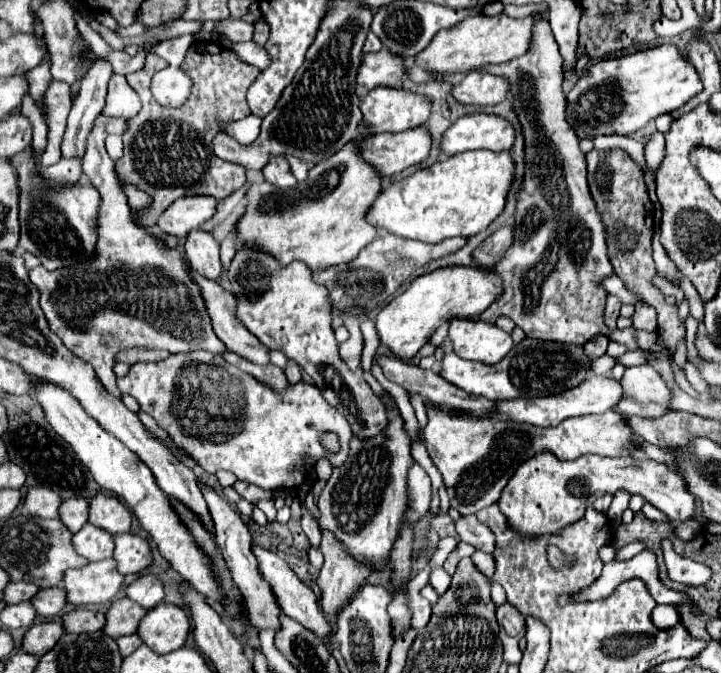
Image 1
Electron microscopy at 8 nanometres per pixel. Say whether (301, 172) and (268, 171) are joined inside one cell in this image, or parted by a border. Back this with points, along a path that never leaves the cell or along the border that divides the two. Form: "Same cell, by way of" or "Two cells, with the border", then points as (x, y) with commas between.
Two cells, with the border (286, 157), (291, 169), (291, 174), (293, 174), (293, 176), (295, 176), (295, 178), (298, 181)

